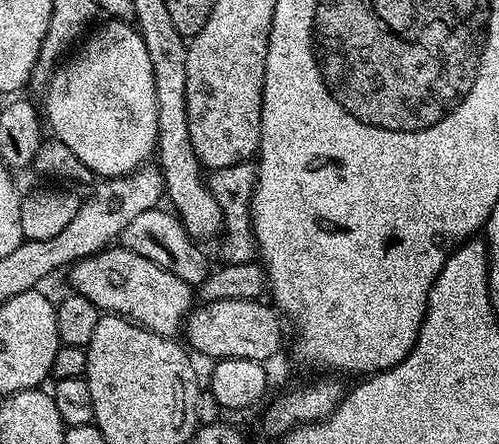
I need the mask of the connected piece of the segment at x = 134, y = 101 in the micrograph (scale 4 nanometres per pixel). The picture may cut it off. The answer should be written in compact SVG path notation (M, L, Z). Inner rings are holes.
M117 19L107 23L111 24L95 33L92 31L82 41L83 49L72 51L45 85L46 127L52 128L54 139L69 146L99 178L127 176L142 168L152 159L155 140L159 137L157 94L149 50L145 50L138 28Z

